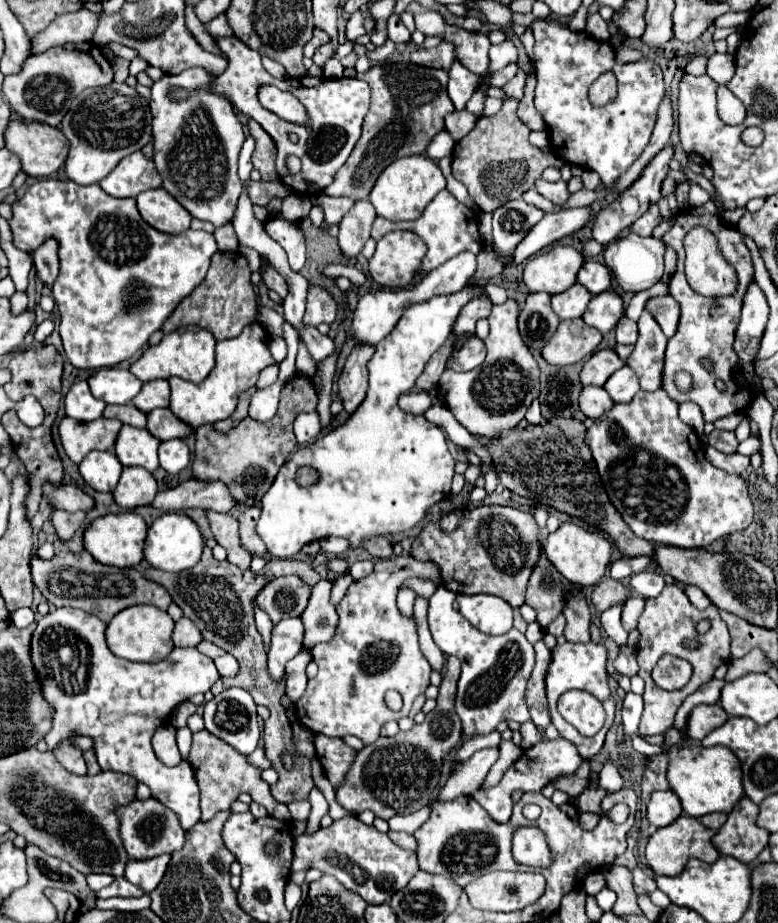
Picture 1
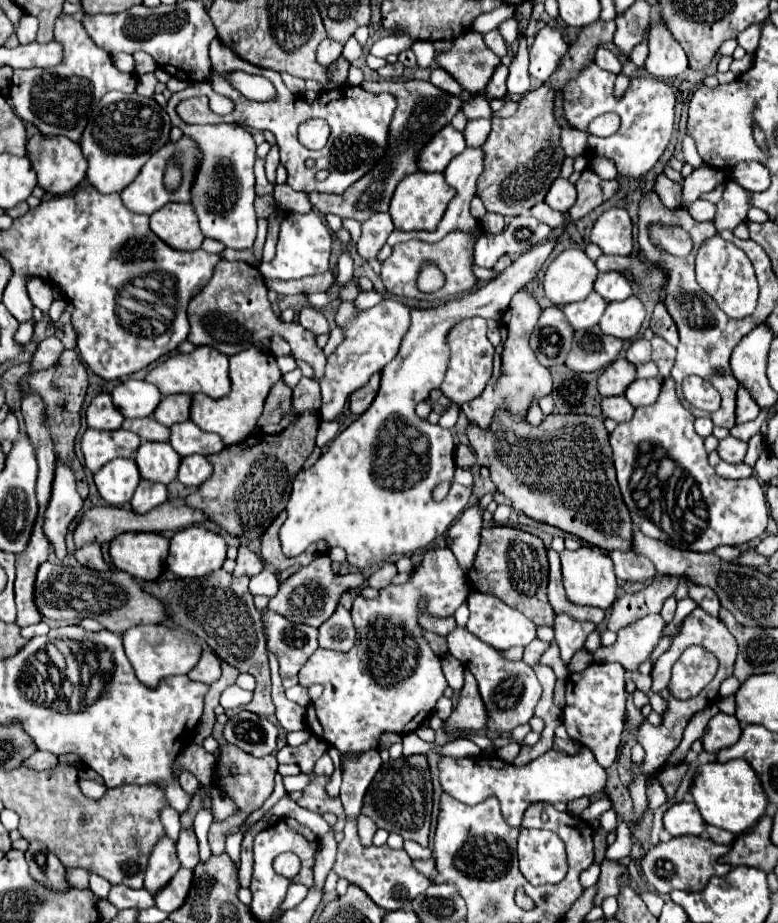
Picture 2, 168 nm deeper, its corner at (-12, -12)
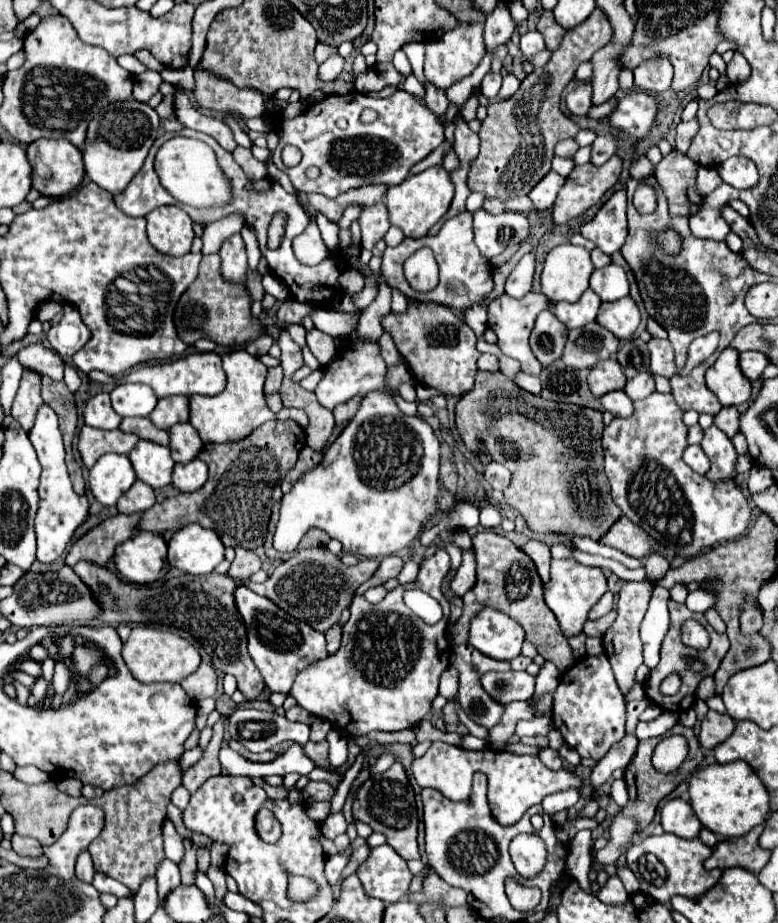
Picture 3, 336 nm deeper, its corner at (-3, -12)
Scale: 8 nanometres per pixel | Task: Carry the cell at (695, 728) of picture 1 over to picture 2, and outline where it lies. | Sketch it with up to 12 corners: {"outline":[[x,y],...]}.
{"outline":[[718,712],[706,726],[702,744],[718,752],[740,738],[736,716]]}

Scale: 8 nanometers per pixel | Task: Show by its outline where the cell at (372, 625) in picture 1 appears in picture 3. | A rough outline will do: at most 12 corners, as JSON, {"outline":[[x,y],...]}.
{"outline":[[449,556],[419,564],[429,626],[401,586],[355,596],[341,648],[291,696],[345,736],[413,728],[449,666]]}

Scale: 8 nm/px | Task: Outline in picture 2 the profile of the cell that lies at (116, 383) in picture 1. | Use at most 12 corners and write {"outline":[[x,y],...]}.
{"outline":[[130,378],[112,390],[124,418],[146,418],[162,394]]}

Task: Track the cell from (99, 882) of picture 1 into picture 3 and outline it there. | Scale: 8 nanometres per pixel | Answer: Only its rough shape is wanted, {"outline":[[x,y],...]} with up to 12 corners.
{"outline":[[89,852],[77,860],[77,878],[91,884],[95,868]]}

